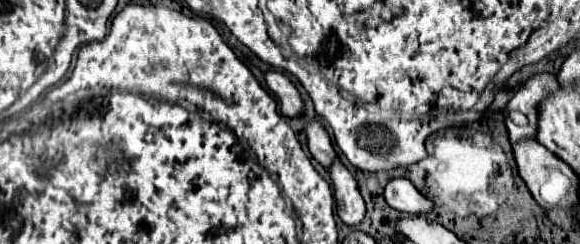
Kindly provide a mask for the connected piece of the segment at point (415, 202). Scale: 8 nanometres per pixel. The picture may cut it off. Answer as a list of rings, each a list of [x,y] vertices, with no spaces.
[[[394,177],[386,183],[384,197],[390,207],[398,209],[406,215],[424,215],[428,209],[432,209],[432,201],[428,201],[414,185],[412,181],[404,177]]]

